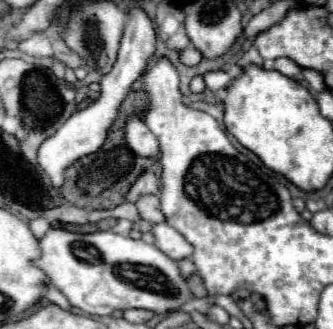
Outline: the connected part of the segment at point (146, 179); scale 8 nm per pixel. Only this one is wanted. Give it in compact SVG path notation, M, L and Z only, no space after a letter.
M146 170L136 182L134 186L130 188L130 192L126 194L126 202L136 202L138 196L144 196L144 194L158 194L158 178L154 176L152 170Z

